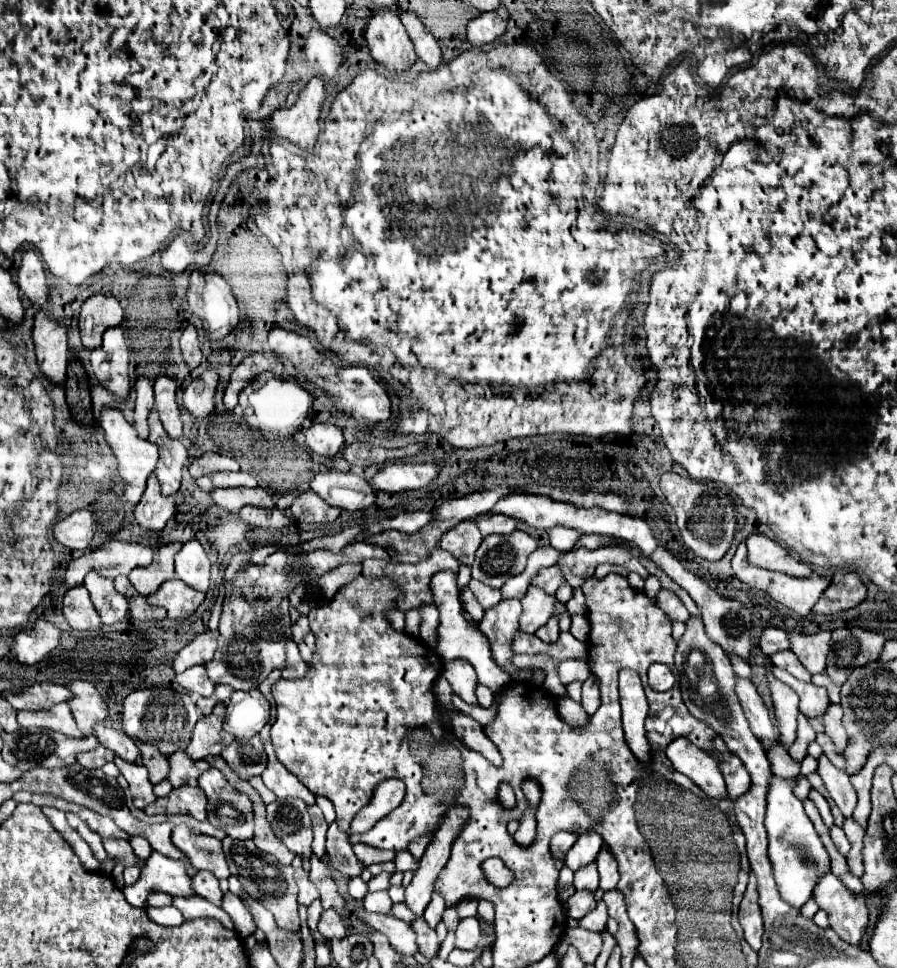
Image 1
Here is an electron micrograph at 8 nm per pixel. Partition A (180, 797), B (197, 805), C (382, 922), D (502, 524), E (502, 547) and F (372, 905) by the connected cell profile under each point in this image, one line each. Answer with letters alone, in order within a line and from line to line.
A B
C
D
E
F

